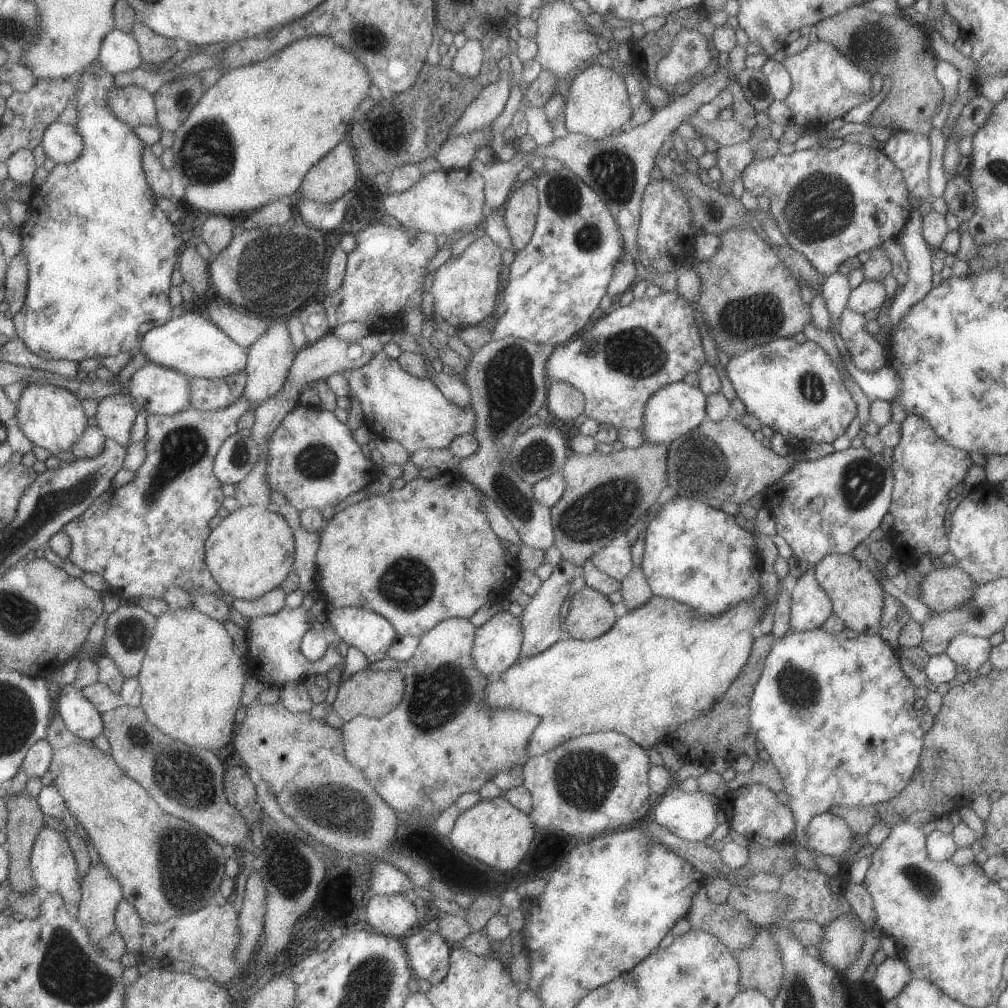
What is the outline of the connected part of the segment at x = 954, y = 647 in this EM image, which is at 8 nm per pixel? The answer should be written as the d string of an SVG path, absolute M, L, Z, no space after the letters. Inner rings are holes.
M958 634L950 640L945 654L948 654L961 670L968 673L978 671L990 659L992 646L986 638Z

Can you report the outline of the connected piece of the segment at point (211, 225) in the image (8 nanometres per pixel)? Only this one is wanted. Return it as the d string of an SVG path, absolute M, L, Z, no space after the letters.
M210 213L204 226L202 226L201 241L206 243L212 252L212 258L215 258L230 245L234 238L234 224L228 216L222 216L220 213Z

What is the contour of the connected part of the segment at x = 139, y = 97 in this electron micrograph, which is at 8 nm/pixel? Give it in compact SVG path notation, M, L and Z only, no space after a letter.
M140 86L118 87L108 90L106 102L110 112L125 124L158 127L155 99Z

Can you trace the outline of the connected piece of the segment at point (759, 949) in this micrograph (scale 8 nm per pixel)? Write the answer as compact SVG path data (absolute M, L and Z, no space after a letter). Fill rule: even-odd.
M760 930L754 936L752 946L740 950L736 957L740 970L740 990L755 989L774 1001L782 988L785 970L771 930Z

